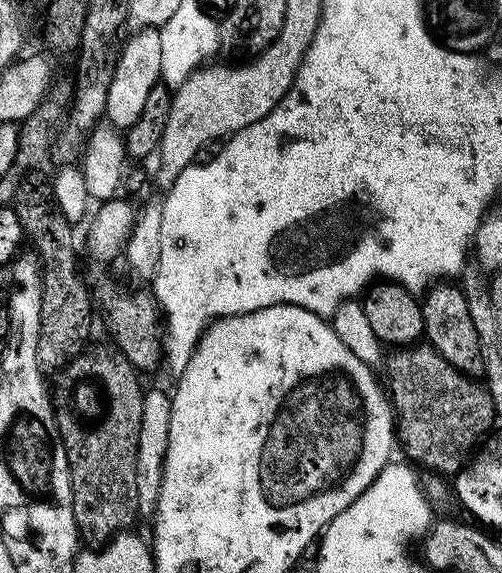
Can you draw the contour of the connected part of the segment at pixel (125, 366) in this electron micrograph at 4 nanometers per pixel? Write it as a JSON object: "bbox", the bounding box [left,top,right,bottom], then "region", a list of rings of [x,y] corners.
{"bbox":[53,346,144,545],"region":[[[114,346],[84,349],[74,356],[71,362],[63,368],[58,376],[59,384],[53,387],[53,406],[55,409],[55,423],[59,426],[59,436],[65,445],[65,457],[69,461],[71,470],[71,504],[75,525],[79,529],[80,540],[87,545],[102,545],[107,543],[119,531],[126,531],[132,526],[131,522],[139,515],[137,501],[137,437],[141,437],[141,405],[143,404],[144,384],[139,384],[140,372]]]}

